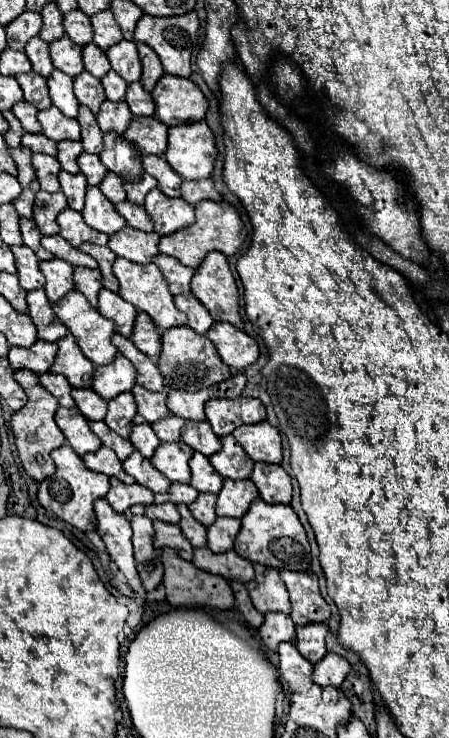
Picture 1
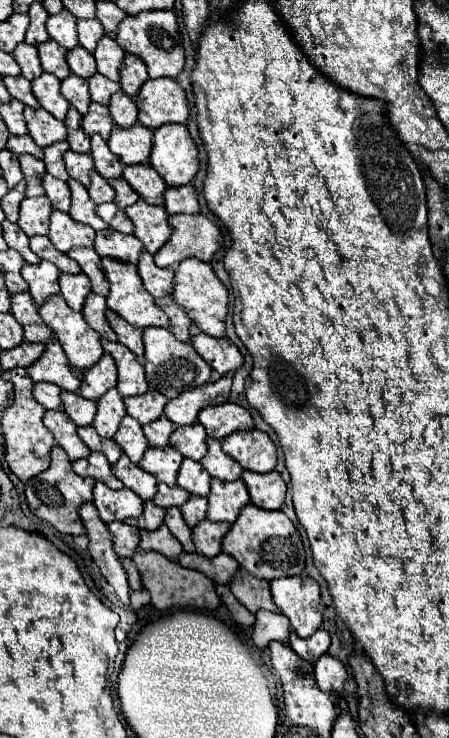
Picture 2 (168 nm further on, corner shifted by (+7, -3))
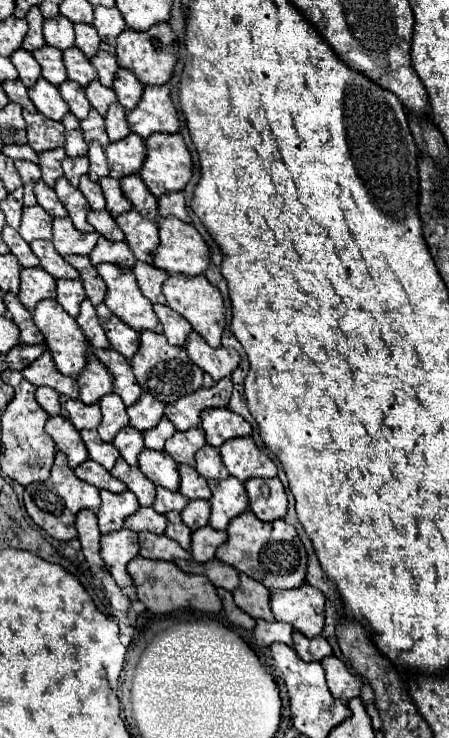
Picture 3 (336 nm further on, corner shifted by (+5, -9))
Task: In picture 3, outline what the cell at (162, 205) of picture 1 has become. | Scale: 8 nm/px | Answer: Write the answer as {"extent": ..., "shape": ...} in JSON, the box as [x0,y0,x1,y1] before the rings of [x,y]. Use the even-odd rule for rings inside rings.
{"extent":[116,210,160,264],"shape":[[[130,210],[130,212],[124,212],[122,216],[118,216],[116,224],[124,232],[126,244],[134,252],[136,260],[152,264],[154,250],[160,244],[156,222],[150,222],[148,218],[142,218],[136,210]]]}

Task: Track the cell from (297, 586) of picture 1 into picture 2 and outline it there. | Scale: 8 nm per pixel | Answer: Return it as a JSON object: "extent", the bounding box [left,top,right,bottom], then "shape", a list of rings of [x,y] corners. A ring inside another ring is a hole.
{"extent":[270,576,324,638],"shape":[[[302,576],[278,578],[270,582],[270,588],[274,604],[288,616],[292,630],[298,636],[308,638],[320,628],[324,606],[320,602],[320,588],[316,580]]]}

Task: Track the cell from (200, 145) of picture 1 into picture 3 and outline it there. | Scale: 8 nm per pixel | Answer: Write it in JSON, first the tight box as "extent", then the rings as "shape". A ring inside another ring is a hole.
{"extent":[140,134,192,198],"shape":[[[152,134],[146,142],[146,160],[140,178],[160,198],[164,192],[182,190],[192,178],[192,158],[180,134]]]}

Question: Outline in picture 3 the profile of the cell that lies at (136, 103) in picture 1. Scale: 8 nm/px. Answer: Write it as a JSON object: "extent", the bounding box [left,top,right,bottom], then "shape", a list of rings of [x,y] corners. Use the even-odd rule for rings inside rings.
{"extent":[104,102,130,142],"shape":[[[114,102],[108,108],[108,114],[104,116],[104,120],[106,120],[106,132],[110,136],[110,142],[122,140],[124,136],[130,134],[130,128],[126,122],[126,110],[118,102]]]}

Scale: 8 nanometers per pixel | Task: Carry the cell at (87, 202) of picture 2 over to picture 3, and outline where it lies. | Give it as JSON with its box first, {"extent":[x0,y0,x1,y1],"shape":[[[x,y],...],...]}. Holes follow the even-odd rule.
{"extent":[54,176,94,232],"shape":[[[62,176],[60,180],[56,180],[54,192],[58,194],[60,202],[62,202],[64,208],[68,210],[68,216],[70,216],[70,220],[74,222],[74,226],[76,226],[80,232],[94,232],[94,228],[86,222],[86,214],[88,214],[90,208],[88,208],[88,202],[84,200],[84,194],[78,192],[78,188],[70,186],[64,176]]]}

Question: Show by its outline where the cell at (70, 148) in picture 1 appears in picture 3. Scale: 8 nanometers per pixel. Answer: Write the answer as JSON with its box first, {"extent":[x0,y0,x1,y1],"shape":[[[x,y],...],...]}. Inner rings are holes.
{"extent":[38,148,66,186],"shape":[[[54,148],[54,150],[46,150],[38,154],[38,166],[42,170],[42,180],[52,186],[60,176],[62,176],[62,166],[60,162],[66,158],[64,148]]]}

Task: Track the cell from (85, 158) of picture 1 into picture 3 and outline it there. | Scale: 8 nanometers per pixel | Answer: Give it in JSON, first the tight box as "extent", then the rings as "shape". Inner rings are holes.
{"extent":[62,156,88,186],"shape":[[[66,156],[62,162],[62,170],[64,170],[64,176],[68,178],[68,182],[72,186],[78,186],[78,178],[88,172],[88,156],[78,156],[78,158]]]}

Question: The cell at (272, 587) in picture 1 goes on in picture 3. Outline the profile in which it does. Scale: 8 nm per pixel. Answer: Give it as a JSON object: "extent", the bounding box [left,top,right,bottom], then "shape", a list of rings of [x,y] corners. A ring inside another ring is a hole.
{"extent":[234,574,274,620],"shape":[[[240,574],[240,586],[234,590],[234,602],[252,618],[274,620],[270,610],[270,590],[244,574]]]}

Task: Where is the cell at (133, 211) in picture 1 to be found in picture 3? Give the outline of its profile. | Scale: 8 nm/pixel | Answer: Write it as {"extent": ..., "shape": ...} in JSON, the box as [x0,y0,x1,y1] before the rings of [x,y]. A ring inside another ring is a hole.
{"extent":[88,210,124,242],"shape":[[[90,210],[88,212],[88,224],[94,226],[94,230],[100,232],[108,240],[114,240],[114,242],[122,242],[124,240],[124,234],[120,232],[120,228],[116,226],[114,218],[106,210]]]}

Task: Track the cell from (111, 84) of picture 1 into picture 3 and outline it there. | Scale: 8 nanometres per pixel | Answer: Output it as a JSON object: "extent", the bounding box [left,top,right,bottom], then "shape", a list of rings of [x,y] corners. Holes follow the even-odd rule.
{"extent":[86,80,116,116],"shape":[[[92,80],[92,82],[86,86],[86,98],[90,100],[92,108],[96,108],[102,116],[106,116],[108,106],[116,102],[116,94],[114,94],[114,90],[102,86],[98,80]]]}

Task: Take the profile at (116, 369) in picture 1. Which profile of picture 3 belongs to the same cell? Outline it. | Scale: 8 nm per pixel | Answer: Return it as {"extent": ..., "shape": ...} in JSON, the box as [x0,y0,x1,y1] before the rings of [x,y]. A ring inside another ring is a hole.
{"extent":[76,348,112,404],"shape":[[[88,348],[86,350],[86,366],[84,370],[78,374],[76,382],[80,388],[80,400],[84,404],[96,404],[102,396],[112,392],[112,378],[110,372],[106,372],[106,368],[102,368],[100,360],[96,360],[94,352]]]}

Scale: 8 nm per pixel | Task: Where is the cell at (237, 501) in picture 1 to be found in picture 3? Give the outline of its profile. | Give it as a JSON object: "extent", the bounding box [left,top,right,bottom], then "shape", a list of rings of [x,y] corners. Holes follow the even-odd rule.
{"extent":[208,476,248,530],"shape":[[[228,476],[226,480],[220,482],[208,482],[208,484],[212,490],[210,526],[214,530],[226,530],[228,522],[248,508],[246,488],[234,476]]]}

